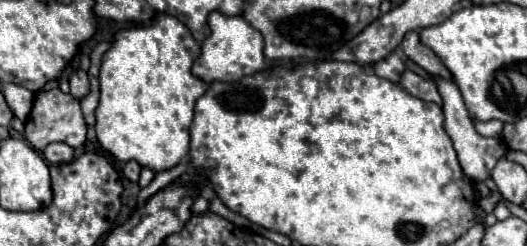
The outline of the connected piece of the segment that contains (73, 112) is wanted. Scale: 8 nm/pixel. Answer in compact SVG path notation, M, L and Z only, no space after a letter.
M49 89L49 91L37 93L33 111L25 123L25 137L37 151L43 151L53 141L63 141L71 147L81 147L87 139L87 124L77 99L63 93L61 89Z

